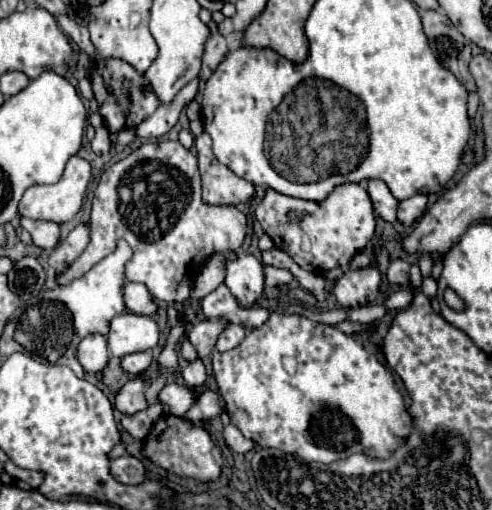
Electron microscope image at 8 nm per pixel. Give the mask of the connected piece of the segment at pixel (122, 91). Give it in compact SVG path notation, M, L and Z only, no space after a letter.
M96 59L90 81L92 81L94 97L96 97L98 107L100 107L100 115L102 115L102 119L104 119L110 133L118 133L122 129L138 127L160 105L156 93L152 91L150 83L146 81L146 75L136 71L126 61L120 61L120 59Z

